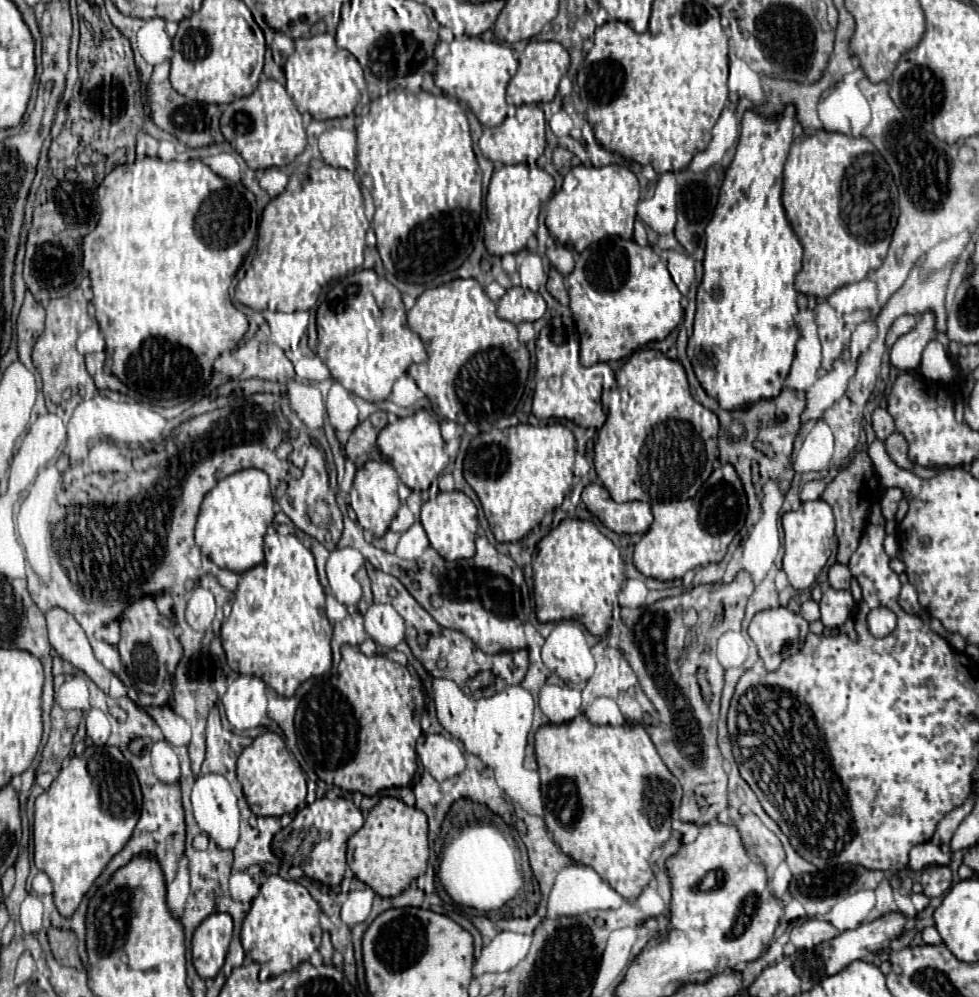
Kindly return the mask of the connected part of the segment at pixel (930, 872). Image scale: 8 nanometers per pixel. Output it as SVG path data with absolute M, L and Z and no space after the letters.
M931 865L921 871L921 885L927 897L941 897L951 887L951 871L943 865Z

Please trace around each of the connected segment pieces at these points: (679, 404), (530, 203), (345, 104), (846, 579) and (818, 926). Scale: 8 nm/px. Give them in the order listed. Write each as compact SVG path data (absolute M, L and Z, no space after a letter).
M639 349L635 351L629 361L623 365L623 367L616 374L616 386L610 390L606 390L602 393L601 403L607 419L605 425L599 429L597 438L594 444L594 457L593 465L595 465L595 473L597 477L601 479L601 483L607 487L609 495L613 501L617 503L623 503L623 501L645 501L645 503L671 503L671 501L677 501L677 499L691 499L699 487L709 479L709 475L713 473L713 465L717 463L719 459L719 451L717 451L717 431L719 431L719 419L715 413L711 413L709 409L705 409L701 403L697 403L693 397L691 397L691 391L689 391L689 383L687 383L687 375L685 375L685 369L679 361L673 361L673 359L667 359L661 351L655 351L655 349Z
M511 165L501 167L493 173L485 207L487 207L487 223L485 223L485 247L491 255L507 255L519 253L525 249L527 239L537 231L537 217L544 201L548 200L554 192L555 181L549 173L535 165Z
M329 33L297 39L295 53L287 59L283 69L287 75L287 93L293 97L297 109L301 113L309 111L313 119L319 121L351 115L359 103L361 91L365 89L363 69L359 61L349 51L339 49L335 37Z
M835 563L829 567L829 583L833 589L849 589L851 583L851 571L847 565Z
M807 919L805 923L793 927L789 937L797 949L811 949L811 947L815 947L827 939L833 939L835 935L839 935L839 931L829 921Z

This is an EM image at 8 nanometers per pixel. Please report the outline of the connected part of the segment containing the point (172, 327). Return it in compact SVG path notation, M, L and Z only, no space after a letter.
M219 153L213 157L207 157L203 161L189 159L189 161L169 161L163 163L161 159L145 157L141 161L135 161L131 165L119 165L115 167L99 185L99 203L101 203L101 217L95 227L81 244L83 254L83 267L89 273L91 289L93 289L93 307L97 313L97 323L101 323L101 331L105 335L107 343L107 369L113 373L119 381L123 381L131 391L137 391L149 399L175 399L175 397L201 397L211 381L213 375L213 361L229 349L235 349L237 343L247 333L247 317L237 311L229 297L229 285L243 263L245 251L253 247L253 241L257 237L259 226L258 214L249 207L247 199L237 191L237 187L231 181L239 181L239 163L229 153Z

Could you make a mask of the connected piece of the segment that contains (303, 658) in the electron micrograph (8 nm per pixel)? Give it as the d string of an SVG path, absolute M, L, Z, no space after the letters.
M275 531L267 533L264 538L265 558L263 563L255 569L249 569L241 575L213 567L213 575L217 577L219 585L233 593L233 611L221 625L221 641L227 655L227 663L233 671L241 675L255 675L261 677L271 689L275 689L283 697L293 697L297 687L311 679L325 675L331 669L331 643L333 624L325 617L327 607L326 593L319 583L313 553L295 537L295 535L279 535Z

